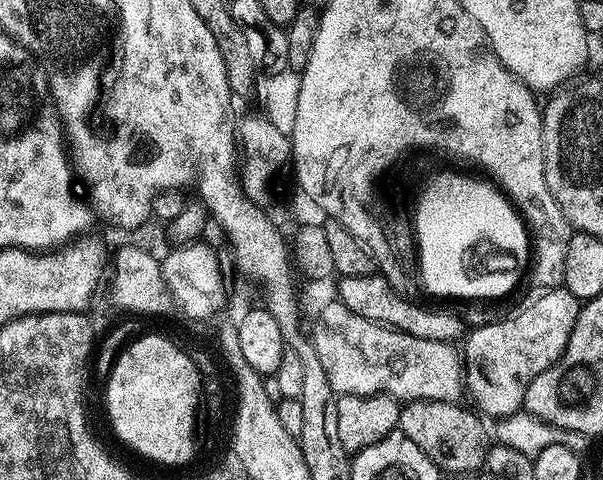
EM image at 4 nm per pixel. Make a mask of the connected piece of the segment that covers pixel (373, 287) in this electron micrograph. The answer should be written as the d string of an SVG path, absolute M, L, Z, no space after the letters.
M380 274L357 278L339 276L337 282L339 282L338 300L349 310L353 310L353 314L369 318L369 322L385 324L388 328L395 328L399 332L413 334L413 338L429 338L433 342L455 344L464 339L465 327L463 328L461 317L454 316L451 312L442 312L439 308L422 308L421 305L414 304L416 302L414 299L395 292L393 286Z

